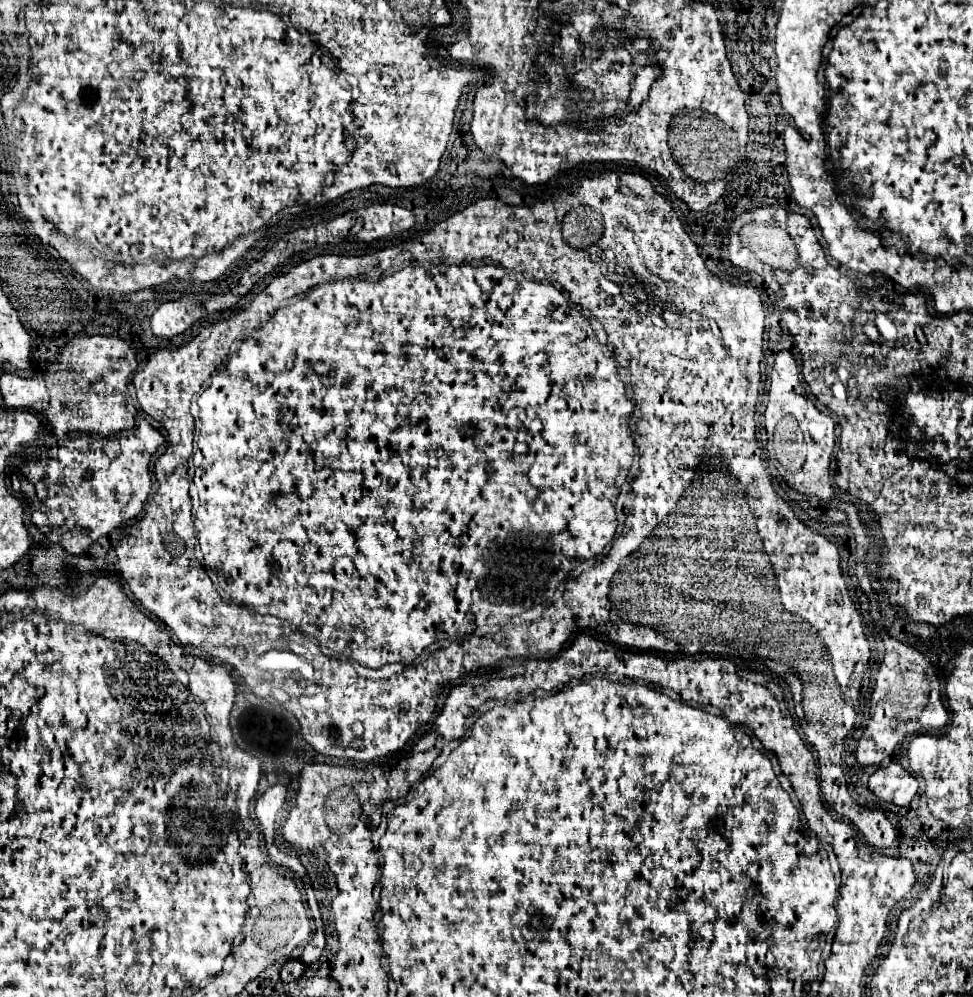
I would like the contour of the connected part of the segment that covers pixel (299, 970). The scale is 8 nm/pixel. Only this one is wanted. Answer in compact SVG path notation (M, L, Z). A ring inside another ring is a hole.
M292 959L292 961L288 961L284 967L282 967L282 979L284 981L294 981L294 979L298 979L298 977L302 977L302 973L306 971L306 965L302 963L302 961L298 961L298 959Z

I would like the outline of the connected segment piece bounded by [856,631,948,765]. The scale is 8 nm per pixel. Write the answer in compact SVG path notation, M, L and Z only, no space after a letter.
M880 633L884 639L886 655L880 663L876 683L870 695L870 719L866 725L866 731L858 743L856 761L860 765L880 765L886 757L892 757L898 743L902 743L906 737L942 729L948 723L948 711L942 705L938 681L936 677L924 675L924 671L934 671L930 661L920 655L920 651L912 649L910 645L904 645L896 639L892 639L888 633Z

